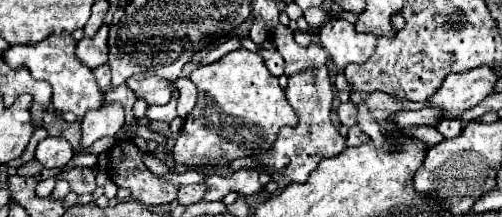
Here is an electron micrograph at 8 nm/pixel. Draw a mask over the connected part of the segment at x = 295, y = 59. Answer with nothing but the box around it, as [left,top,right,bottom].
[271,26,327,76]

